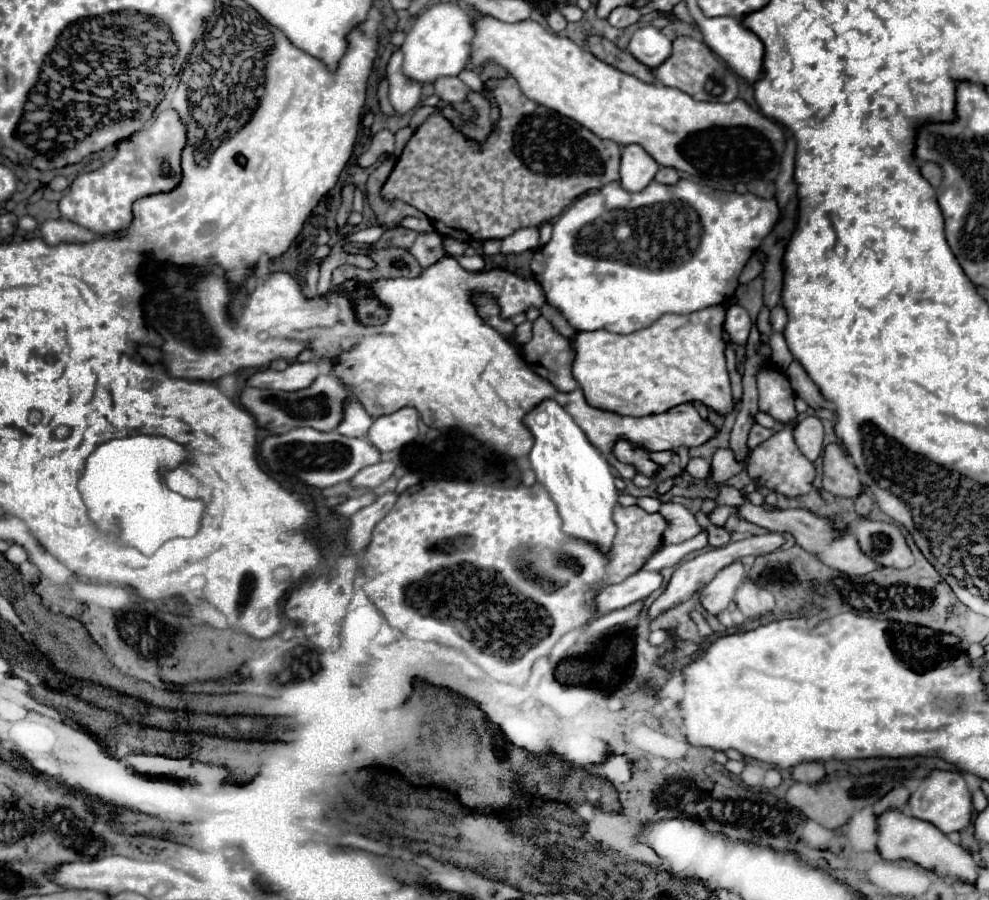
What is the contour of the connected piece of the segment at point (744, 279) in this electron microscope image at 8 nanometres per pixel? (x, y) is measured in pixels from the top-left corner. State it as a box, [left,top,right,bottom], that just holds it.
[739,256,763,284]

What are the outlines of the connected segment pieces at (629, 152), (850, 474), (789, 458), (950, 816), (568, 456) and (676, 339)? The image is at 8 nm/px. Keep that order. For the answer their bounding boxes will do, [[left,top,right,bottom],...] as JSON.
[[621,144,659,192],[823,444,861,498],[747,428,815,496],[907,770,971,834],[523,398,619,552],[573,304,733,416]]

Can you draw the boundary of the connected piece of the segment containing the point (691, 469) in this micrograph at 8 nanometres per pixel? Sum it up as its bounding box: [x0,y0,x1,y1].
[685,458,711,480]

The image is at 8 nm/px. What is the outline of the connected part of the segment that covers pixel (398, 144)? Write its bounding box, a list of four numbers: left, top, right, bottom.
[393,126,413,160]

